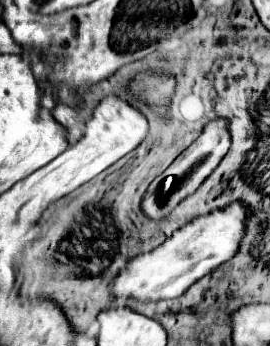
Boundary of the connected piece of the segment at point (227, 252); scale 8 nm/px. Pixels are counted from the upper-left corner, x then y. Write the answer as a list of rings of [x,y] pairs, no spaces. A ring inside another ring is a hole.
[[[233,201],[221,209],[213,209],[207,215],[195,217],[181,229],[177,229],[165,243],[149,253],[139,253],[137,257],[129,259],[121,275],[113,279],[111,295],[113,297],[131,297],[143,303],[149,301],[163,301],[163,299],[177,299],[181,297],[193,283],[201,277],[213,273],[219,265],[233,259],[241,247],[245,237],[245,229],[253,211],[241,203]]]

